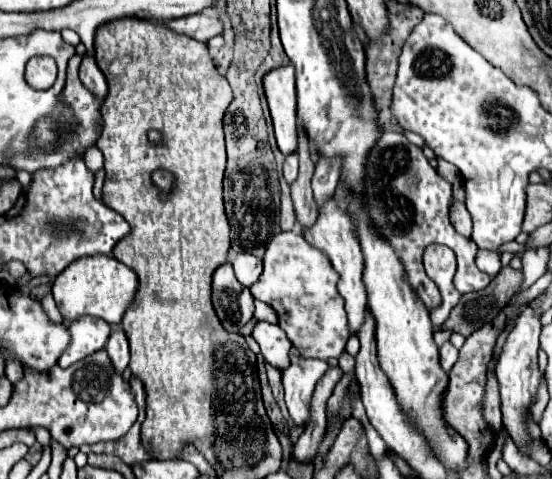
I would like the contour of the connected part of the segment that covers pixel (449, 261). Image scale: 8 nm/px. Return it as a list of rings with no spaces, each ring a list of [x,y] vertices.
[[[430,244],[424,250],[424,268],[426,268],[426,274],[436,282],[436,286],[442,294],[440,306],[436,306],[436,310],[430,312],[432,324],[438,328],[448,318],[448,314],[456,306],[456,302],[460,300],[460,292],[452,284],[452,278],[456,272],[456,256],[448,246]]]

